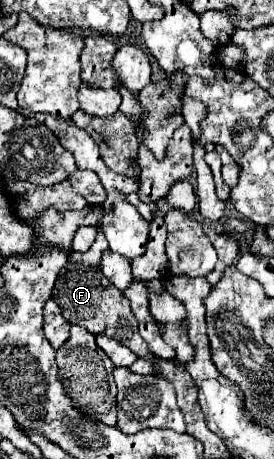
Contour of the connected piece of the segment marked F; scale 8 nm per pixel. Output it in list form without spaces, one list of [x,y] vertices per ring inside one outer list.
[[[67,263],[53,287],[53,299],[57,299],[57,305],[61,307],[61,313],[69,323],[81,325],[95,335],[107,335],[121,345],[127,345],[139,357],[149,355],[147,343],[137,331],[137,319],[129,307],[129,299],[123,297],[123,293],[101,273],[99,267],[93,269],[89,265]]]

